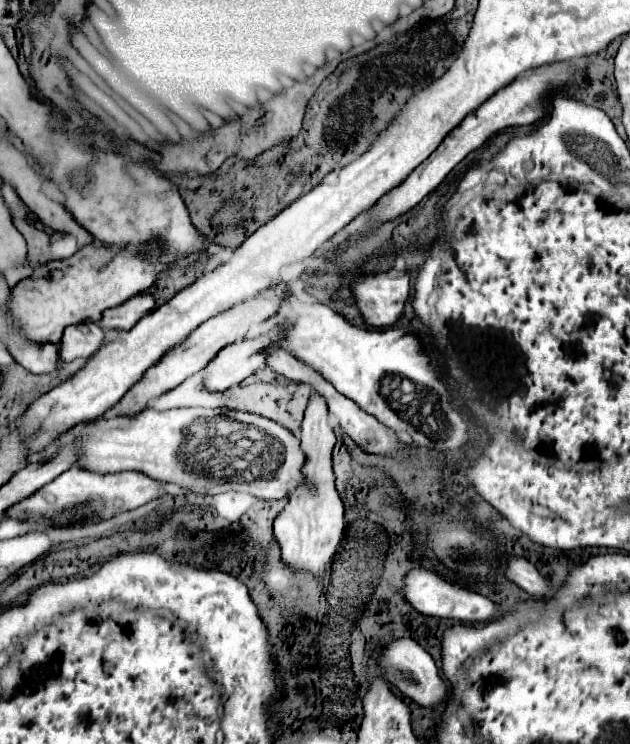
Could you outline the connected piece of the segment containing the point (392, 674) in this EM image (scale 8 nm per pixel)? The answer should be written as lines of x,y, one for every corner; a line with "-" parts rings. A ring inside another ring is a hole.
400,638
384,648
380,660
378,660
380,676
384,676
388,682
392,682
404,696
414,700
416,704
424,708
436,708
448,698
448,684
440,678
438,668
432,660
432,656
414,640

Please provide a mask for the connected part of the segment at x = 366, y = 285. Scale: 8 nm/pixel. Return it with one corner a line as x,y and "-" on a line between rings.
388,270
388,272
380,272
376,276
366,276
360,278
352,284
352,292
356,296
358,308
364,316
364,320
374,326
374,328
384,328
384,326
392,326
404,312
404,304
410,298
410,274
408,272
398,272
398,270

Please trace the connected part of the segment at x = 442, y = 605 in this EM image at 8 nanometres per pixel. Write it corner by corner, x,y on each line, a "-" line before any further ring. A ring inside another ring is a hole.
414,568
412,572
406,574
404,578
404,598
422,614
426,616
434,616
434,618
450,618
450,620
458,620
458,622
490,622
502,616
502,610
488,600
482,594
458,588
454,584
448,584
446,580
442,580
440,576
436,576
430,570
424,568

